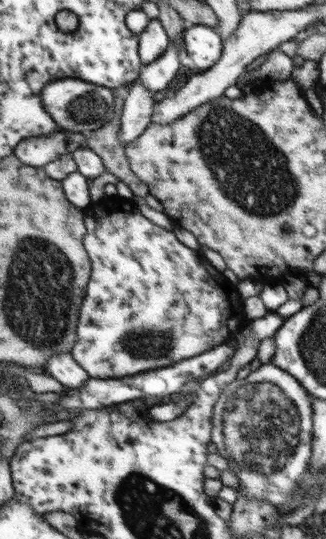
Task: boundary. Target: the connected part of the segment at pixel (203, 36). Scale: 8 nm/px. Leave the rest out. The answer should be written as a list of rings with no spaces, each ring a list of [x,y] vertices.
[[[194,25],[183,33],[184,49],[194,61],[197,71],[208,69],[222,57],[220,34],[204,25]]]

